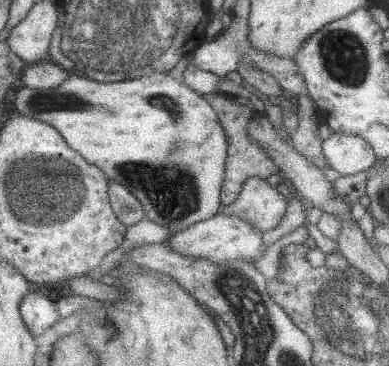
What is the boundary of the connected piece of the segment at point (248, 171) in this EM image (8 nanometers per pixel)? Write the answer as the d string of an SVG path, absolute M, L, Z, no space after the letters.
M209 93L202 95L202 99L212 107L212 111L216 113L218 124L224 131L227 151L225 158L225 169L223 174L223 183L219 194L219 202L222 205L234 202L240 190L242 190L243 182L252 176L266 179L270 174L279 172L277 166L270 160L270 157L257 145L255 140L252 140L247 135L246 125L247 122L253 117L248 107L238 105L238 103L230 103L224 97L217 93Z

